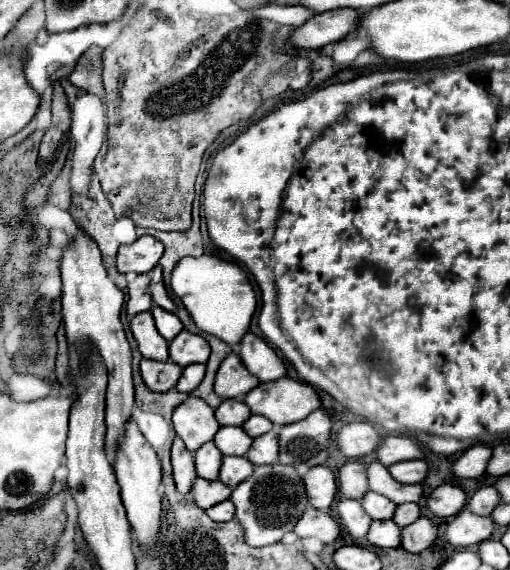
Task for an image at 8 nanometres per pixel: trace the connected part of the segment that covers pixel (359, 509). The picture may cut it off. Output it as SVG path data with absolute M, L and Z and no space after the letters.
M342 499L338 503L338 515L342 525L348 529L348 533L358 539L368 535L368 525L372 525L372 519L368 513L364 513L364 507L356 499Z

